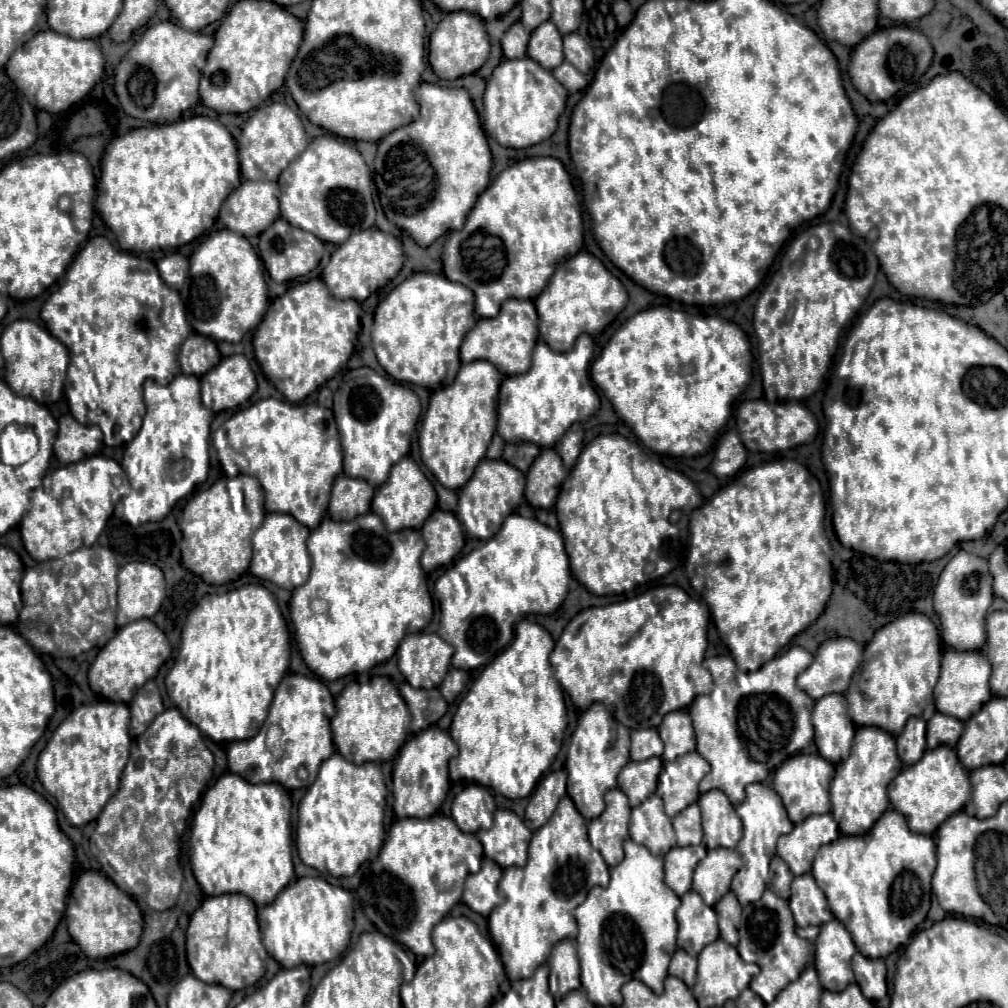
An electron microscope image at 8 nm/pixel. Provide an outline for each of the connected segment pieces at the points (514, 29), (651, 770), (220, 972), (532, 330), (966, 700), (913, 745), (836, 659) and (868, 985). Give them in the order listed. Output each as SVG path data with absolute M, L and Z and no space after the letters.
M516 22L514 26L510 26L510 30L502 38L504 56L506 58L524 58L526 50L528 50L528 40L530 40L530 32L526 32L526 28L520 22Z
M650 758L642 762L628 762L618 774L618 788L628 796L630 806L636 808L650 794L656 792L658 774L662 770L660 758Z
M244 894L210 896L192 914L186 930L186 956L192 974L206 984L220 984L228 990L242 990L258 982L268 958L256 918L254 902Z
M510 298L502 304L502 310L496 318L482 318L466 334L466 340L460 348L462 362L470 360L490 360L502 374L522 374L530 368L532 348L538 338L538 314L532 300Z
M944 650L942 654L942 670L938 684L934 686L934 704L936 710L954 716L958 720L968 720L986 704L986 700L992 698L990 694L990 662L980 652L956 652L956 650Z
M910 718L902 736L896 738L898 756L904 764L916 764L926 752L926 722L922 718Z
M852 638L826 640L814 662L798 676L798 686L814 700L826 694L844 694L862 662L862 648Z
M854 954L852 960L855 982L862 988L868 1000L882 1000L886 996L886 966L882 960L870 960L862 954Z

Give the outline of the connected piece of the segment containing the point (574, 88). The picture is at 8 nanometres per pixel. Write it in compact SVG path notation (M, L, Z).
M562 62L558 68L552 70L556 80L568 90L568 92L578 92L588 86L588 80L582 72L578 72L570 62Z

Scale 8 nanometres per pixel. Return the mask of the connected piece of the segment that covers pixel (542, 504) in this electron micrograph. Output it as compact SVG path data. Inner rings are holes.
M544 448L526 474L526 500L534 510L552 508L564 478L568 476L560 456L552 448Z

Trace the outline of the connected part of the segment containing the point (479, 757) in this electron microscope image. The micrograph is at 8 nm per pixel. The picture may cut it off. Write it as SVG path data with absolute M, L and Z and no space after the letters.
M522 620L516 624L512 644L496 656L462 698L450 726L450 736L458 744L458 756L450 760L450 780L486 786L488 790L506 798L526 798L550 768L556 754L560 752L564 730L566 730L566 706L558 680L550 666L550 652L554 648L552 636L538 624Z

